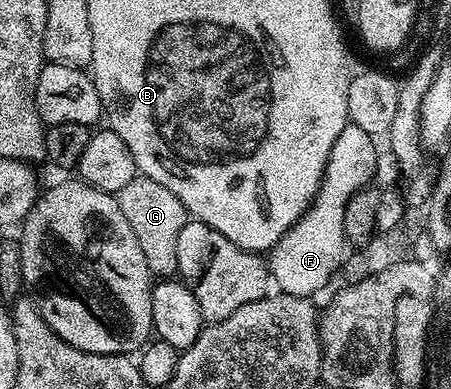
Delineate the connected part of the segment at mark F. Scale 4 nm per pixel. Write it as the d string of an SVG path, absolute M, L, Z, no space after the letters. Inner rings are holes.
M348 122L337 136L325 174L307 213L282 236L269 253L269 271L274 287L285 296L314 297L343 267L349 241L343 231L346 204L372 183L376 141L361 126Z

